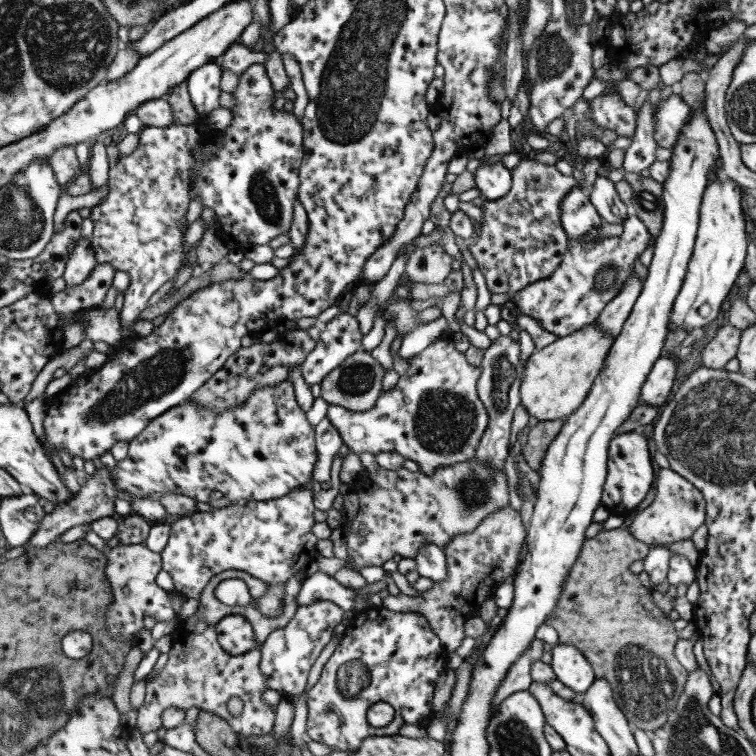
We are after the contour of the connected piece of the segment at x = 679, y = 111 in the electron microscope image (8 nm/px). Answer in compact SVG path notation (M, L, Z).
M676 90L658 105L654 114L654 139L660 148L673 148L684 124L690 120L692 109Z

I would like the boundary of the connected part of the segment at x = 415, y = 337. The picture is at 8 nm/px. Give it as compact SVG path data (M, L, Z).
M444 317L434 320L434 322L428 322L426 325L418 326L415 330L412 330L412 333L402 339L398 350L399 355L406 360L417 356L426 346L436 339L438 340L439 335L446 328L448 328L448 322Z

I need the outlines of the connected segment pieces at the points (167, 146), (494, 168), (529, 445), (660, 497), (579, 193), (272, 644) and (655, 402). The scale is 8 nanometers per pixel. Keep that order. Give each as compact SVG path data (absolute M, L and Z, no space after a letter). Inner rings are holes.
M198 122L166 128L144 127L134 152L119 157L109 168L106 199L91 208L94 229L90 242L95 262L97 265L108 264L116 272L126 272L130 278L119 316L123 337L134 336L134 321L147 307L150 297L166 282L175 281L183 266L192 267L194 271L199 269L197 246L186 254L182 238L188 230L190 168L194 166L192 150L202 143L200 129L203 127L198 128Z
M484 162L474 173L476 188L480 189L482 197L488 201L498 200L507 196L512 186L512 173L501 162Z
M563 419L552 421L538 421L536 426L530 428L528 435L523 438L523 448L520 454L526 457L526 463L533 469L539 470L542 460L550 446L550 442L558 436Z
M663 468L658 472L656 492L653 502L648 507L632 514L632 522L627 527L629 532L649 548L691 538L706 518L706 501L702 491L687 478L680 476L679 472Z
M580 188L570 190L560 204L560 221L568 240L580 240L590 230L603 225L602 217L596 212L588 193Z
M320 600L312 604L299 606L292 620L284 628L277 628L262 642L260 670L266 682L266 688L278 690L284 696L302 694L308 682L310 668L322 649L333 638L337 626L345 624L344 609L330 600Z
M664 355L660 357L648 373L640 390L639 405L650 407L664 406L666 399L672 392L676 378L677 361L674 356Z

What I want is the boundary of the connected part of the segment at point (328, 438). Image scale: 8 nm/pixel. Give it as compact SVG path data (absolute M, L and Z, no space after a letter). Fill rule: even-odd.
M327 416L315 426L315 434L318 461L316 461L316 467L312 469L312 481L328 482L334 456L338 454L344 441L342 441L340 431L334 428Z

